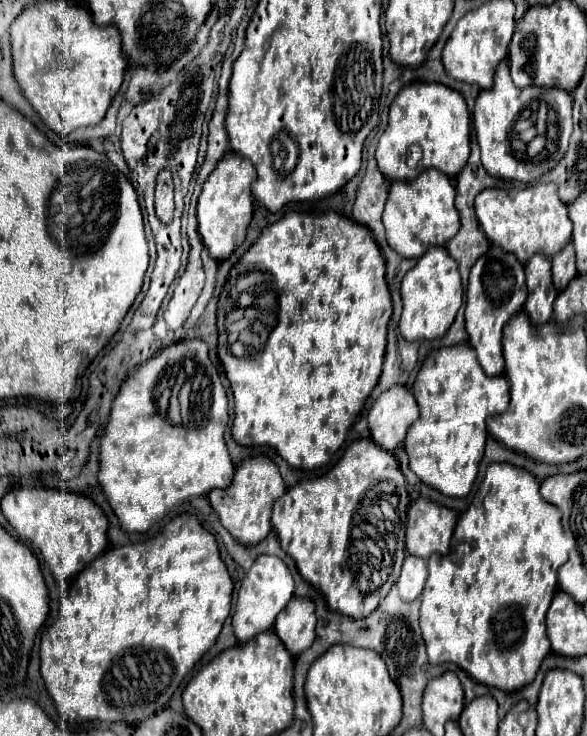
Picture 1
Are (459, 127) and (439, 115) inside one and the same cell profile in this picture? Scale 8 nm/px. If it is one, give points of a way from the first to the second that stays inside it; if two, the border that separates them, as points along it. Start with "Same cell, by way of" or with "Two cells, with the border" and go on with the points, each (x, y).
Same cell, by way of (452, 122)

